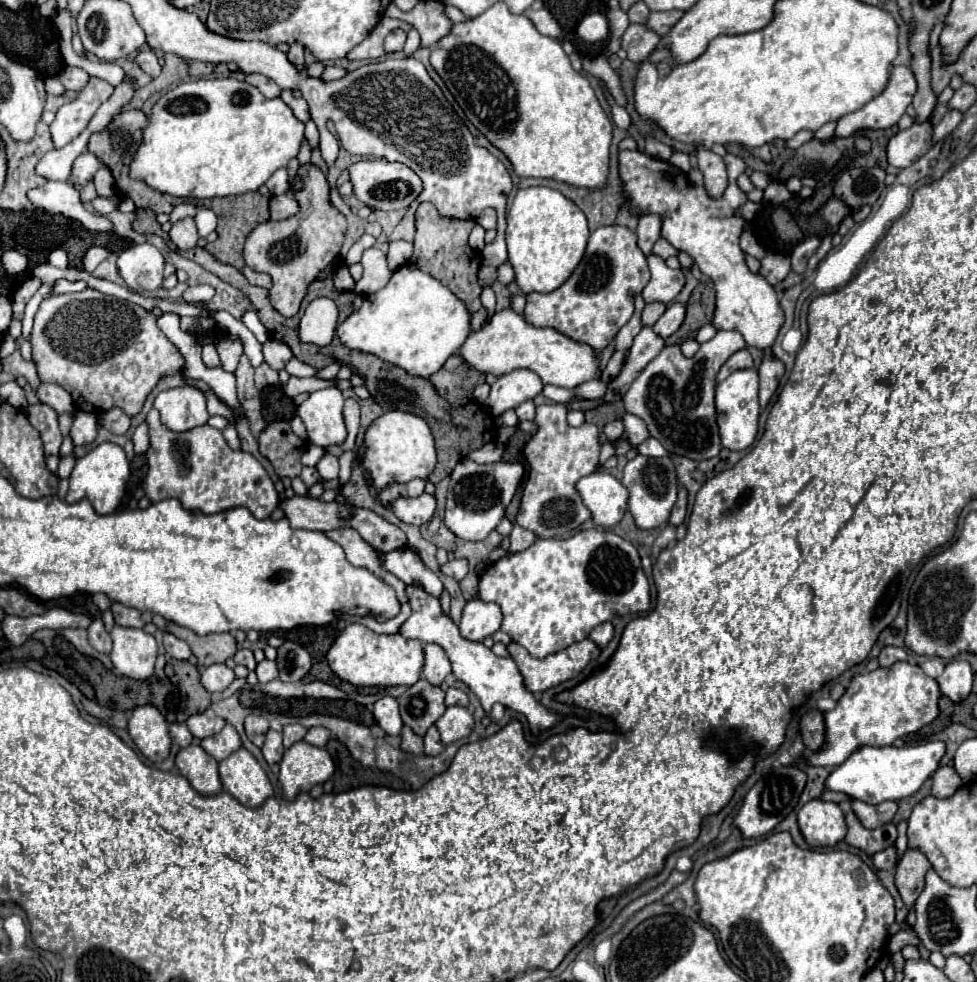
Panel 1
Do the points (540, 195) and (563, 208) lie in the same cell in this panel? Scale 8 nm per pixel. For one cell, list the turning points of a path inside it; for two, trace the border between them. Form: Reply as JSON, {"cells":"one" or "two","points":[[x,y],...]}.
{"cells":"one","points":[[552,203]]}

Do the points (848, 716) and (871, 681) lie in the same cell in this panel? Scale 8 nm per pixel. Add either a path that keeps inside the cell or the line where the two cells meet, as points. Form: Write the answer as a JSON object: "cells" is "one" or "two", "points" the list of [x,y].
{"cells":"one","points":[[862,696]]}

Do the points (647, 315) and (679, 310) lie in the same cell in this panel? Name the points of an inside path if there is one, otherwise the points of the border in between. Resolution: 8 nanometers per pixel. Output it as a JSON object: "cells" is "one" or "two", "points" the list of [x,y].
{"cells":"two","points":[[652,327],[667,310],[667,305]]}

